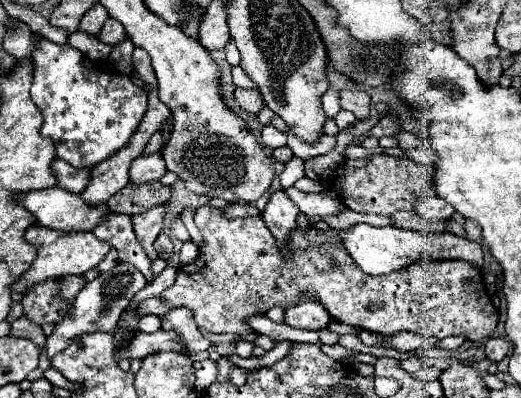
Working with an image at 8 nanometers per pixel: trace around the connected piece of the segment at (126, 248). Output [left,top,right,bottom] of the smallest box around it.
[93,215,153,283]

